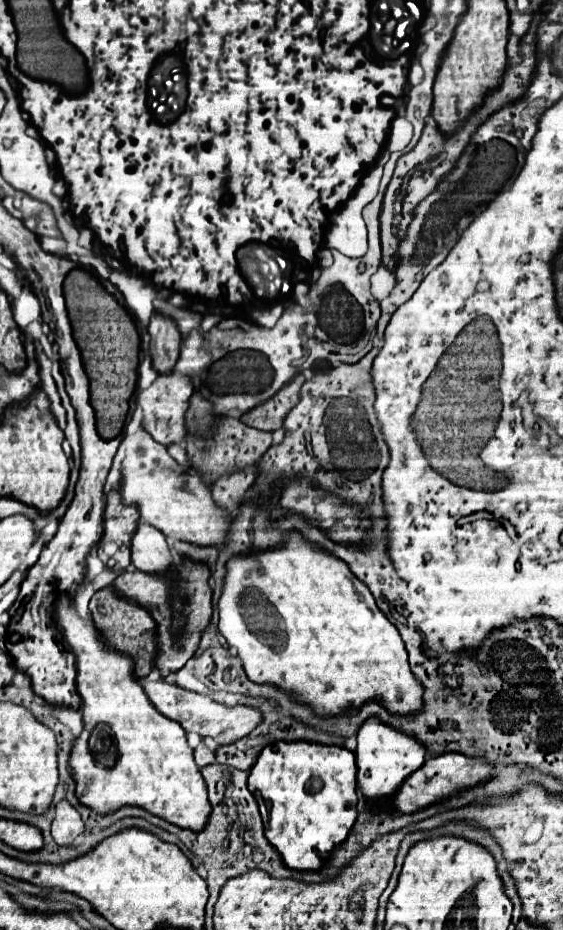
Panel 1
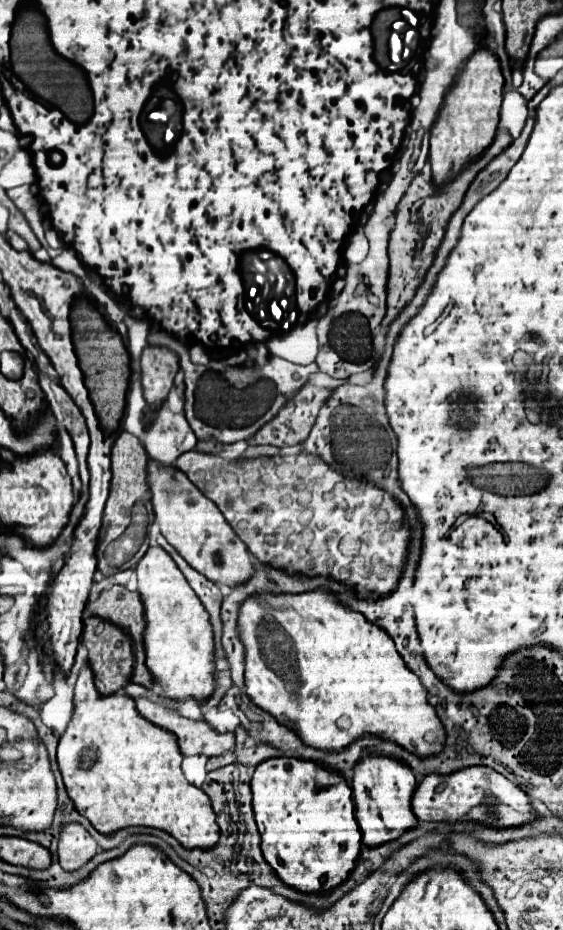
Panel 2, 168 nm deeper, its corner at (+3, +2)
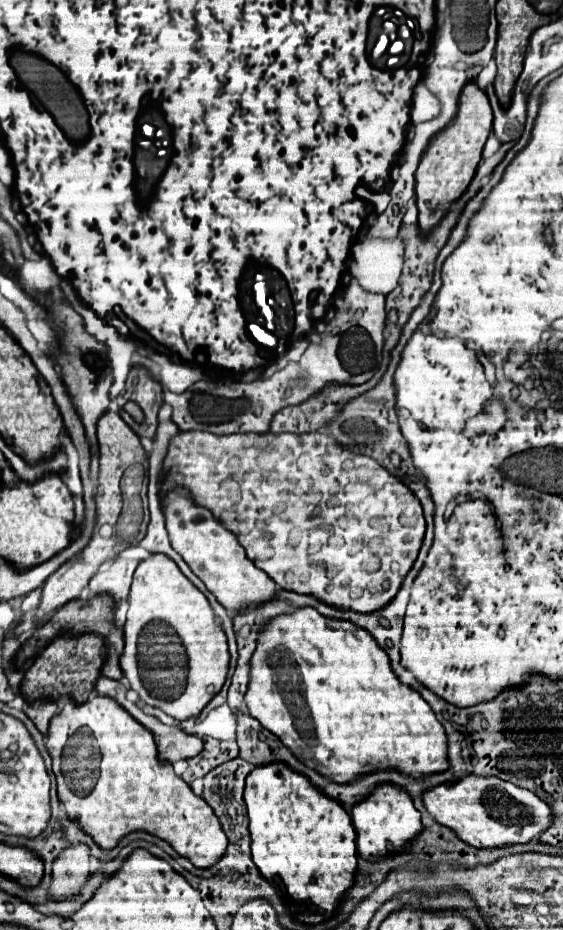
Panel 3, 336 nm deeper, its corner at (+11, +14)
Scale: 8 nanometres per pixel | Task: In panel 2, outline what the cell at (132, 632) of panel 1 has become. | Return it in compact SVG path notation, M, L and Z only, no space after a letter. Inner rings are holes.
M90 616L84 620L82 644L88 650L88 664L94 672L94 680L96 680L96 688L100 696L110 696L122 690L130 682L130 668L134 664L134 654L132 654L130 638L126 636L126 632L118 630L118 626L112 626L106 620L98 620L96 616Z

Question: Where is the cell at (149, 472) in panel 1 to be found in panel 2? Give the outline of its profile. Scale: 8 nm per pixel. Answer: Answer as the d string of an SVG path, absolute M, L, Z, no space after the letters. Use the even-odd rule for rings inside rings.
M150 460L148 484L160 532L194 570L214 584L224 584L228 588L236 588L254 576L256 562L248 554L246 544L238 540L236 532L226 524L216 504L206 500L206 496L202 496L202 492L198 492L198 488L194 488L194 484L178 472L178 468L158 468L158 464Z

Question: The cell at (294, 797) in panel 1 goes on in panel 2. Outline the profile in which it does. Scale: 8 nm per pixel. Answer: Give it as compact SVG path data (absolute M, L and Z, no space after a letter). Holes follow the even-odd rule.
M270 758L252 776L254 816L262 836L262 854L276 876L306 894L328 894L356 866L362 832L354 820L354 800L348 782L316 762Z

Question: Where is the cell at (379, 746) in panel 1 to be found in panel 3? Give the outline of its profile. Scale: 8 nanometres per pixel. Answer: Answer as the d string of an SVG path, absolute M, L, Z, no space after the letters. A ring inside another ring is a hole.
M392 784L376 786L362 804L354 804L352 808L352 824L356 828L356 844L358 852L364 858L376 858L400 852L406 842L416 838L422 830L420 812L414 808L410 794L402 788L394 788Z

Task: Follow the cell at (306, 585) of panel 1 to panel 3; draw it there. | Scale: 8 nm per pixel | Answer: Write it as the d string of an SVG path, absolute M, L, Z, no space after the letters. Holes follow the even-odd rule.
M312 606L278 614L262 626L250 660L250 684L244 702L250 716L276 734L296 758L334 782L350 782L364 772L380 768L398 768L410 776L448 768L448 744L442 724L426 700L394 676L386 650L354 622L326 618Z

